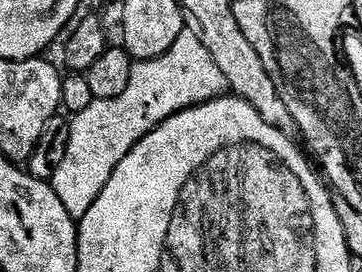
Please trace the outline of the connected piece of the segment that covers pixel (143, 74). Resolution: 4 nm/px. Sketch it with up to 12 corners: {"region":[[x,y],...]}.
{"region":[[188,29],[73,115],[52,180],[81,220],[144,135],[227,90]]}

